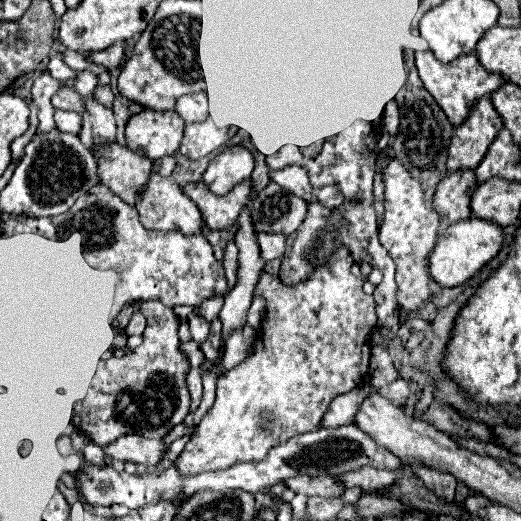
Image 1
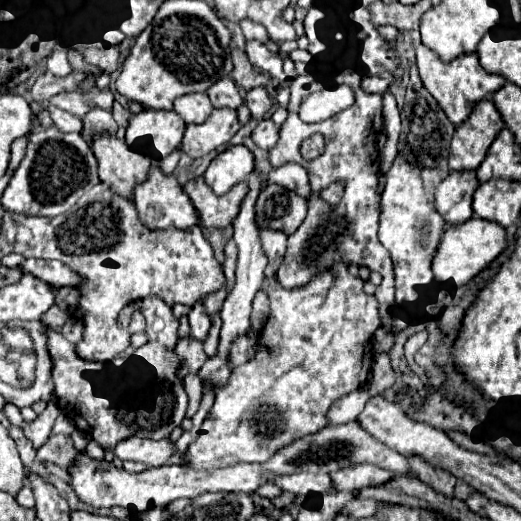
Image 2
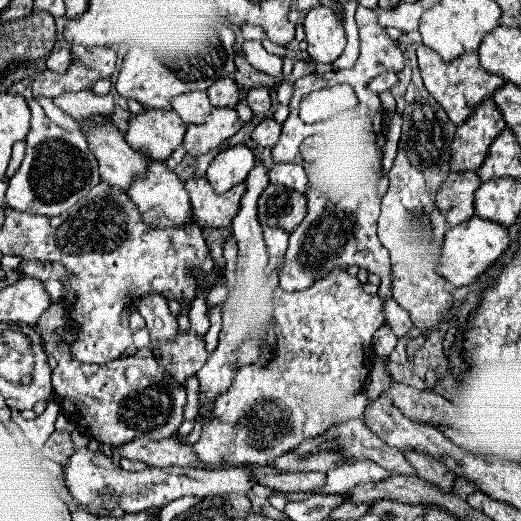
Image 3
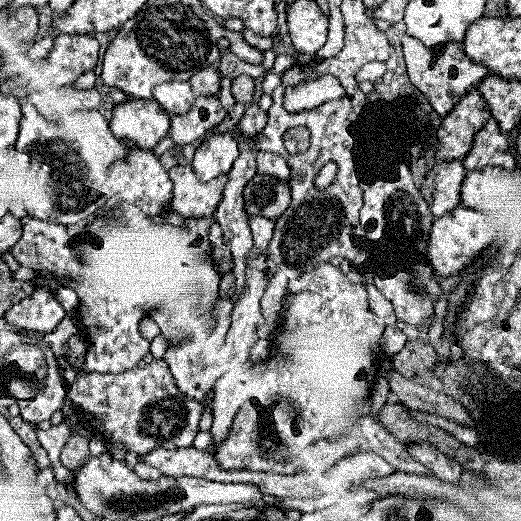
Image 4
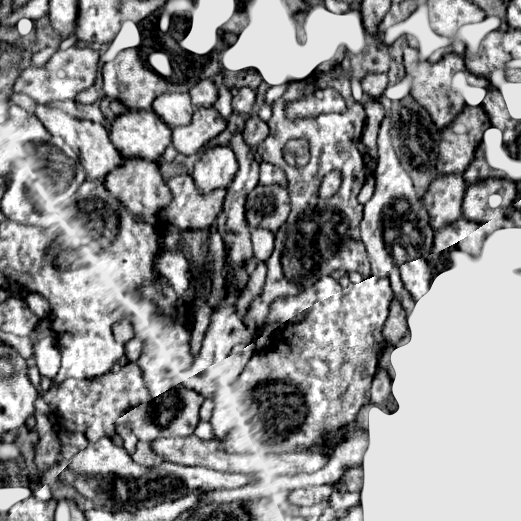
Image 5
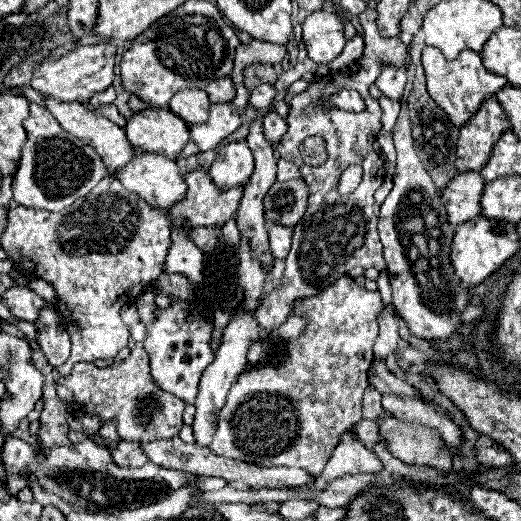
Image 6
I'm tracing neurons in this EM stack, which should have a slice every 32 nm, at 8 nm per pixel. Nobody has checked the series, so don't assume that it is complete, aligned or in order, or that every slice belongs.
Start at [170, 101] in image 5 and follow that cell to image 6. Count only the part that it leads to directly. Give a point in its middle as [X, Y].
[193, 107]

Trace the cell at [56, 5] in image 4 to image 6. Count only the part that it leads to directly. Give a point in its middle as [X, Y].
[83, 7]

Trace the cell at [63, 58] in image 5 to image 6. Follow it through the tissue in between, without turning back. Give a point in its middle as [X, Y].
[77, 76]

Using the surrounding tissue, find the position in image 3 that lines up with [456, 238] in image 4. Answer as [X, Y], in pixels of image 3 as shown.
[472, 248]

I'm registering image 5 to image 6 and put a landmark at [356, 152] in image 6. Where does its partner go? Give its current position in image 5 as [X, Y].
[339, 154]

